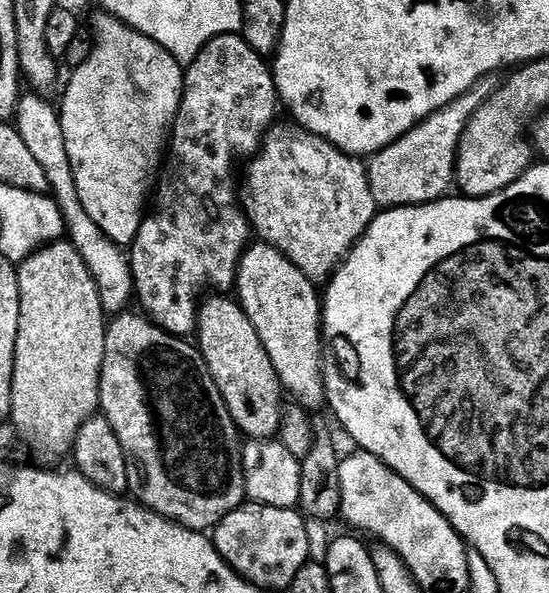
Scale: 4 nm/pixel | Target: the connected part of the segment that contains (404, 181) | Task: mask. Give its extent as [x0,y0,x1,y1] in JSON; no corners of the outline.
[368,77,496,208]

